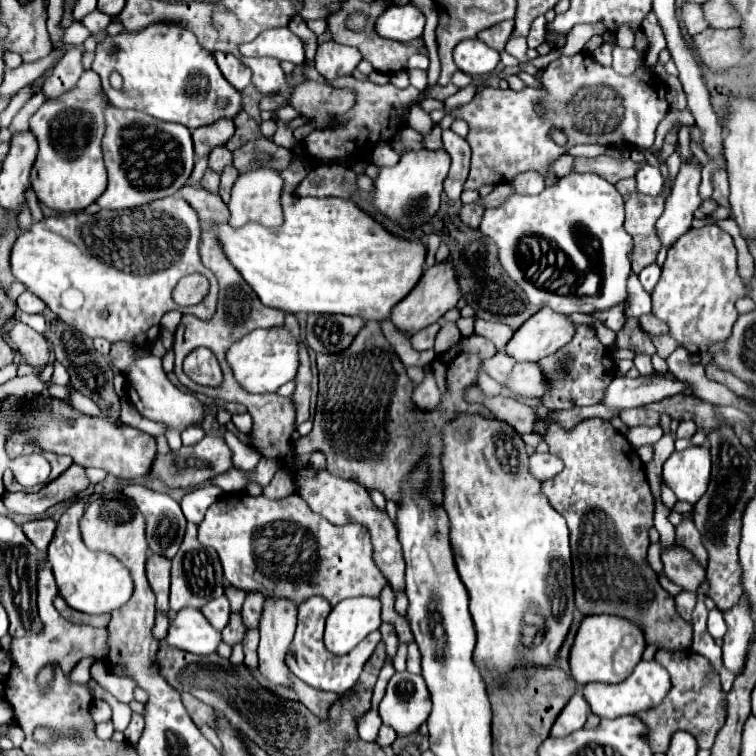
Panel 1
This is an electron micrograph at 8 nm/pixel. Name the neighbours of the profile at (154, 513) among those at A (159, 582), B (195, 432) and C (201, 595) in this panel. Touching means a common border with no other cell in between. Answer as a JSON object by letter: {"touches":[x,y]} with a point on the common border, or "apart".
{"A":{"touches":[160,556]},"B":"apart","C":{"touches":[181,542]}}

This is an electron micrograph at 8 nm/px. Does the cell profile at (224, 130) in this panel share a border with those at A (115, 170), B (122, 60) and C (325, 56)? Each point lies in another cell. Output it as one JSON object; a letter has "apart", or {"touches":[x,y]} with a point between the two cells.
{"A":{"touches":[193,144]},"B":{"touches":[212,123]},"C":"apart"}

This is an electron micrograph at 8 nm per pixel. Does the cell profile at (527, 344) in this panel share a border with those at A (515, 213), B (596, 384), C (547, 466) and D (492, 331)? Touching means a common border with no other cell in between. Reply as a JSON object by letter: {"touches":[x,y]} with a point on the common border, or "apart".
{"A":{"touches":[554,311]},"B":{"touches":[561,346]},"C":"apart","D":{"touches":[510,339]}}

